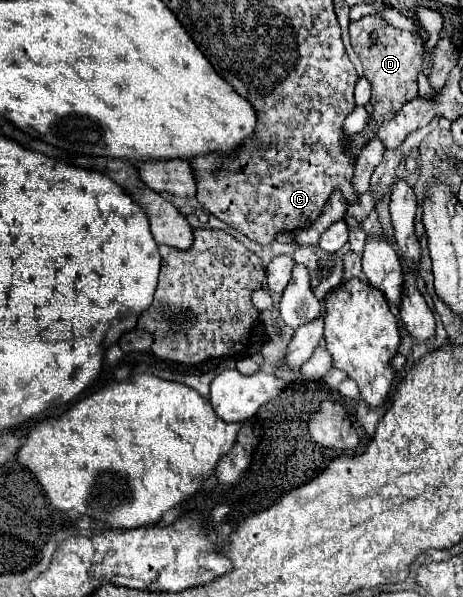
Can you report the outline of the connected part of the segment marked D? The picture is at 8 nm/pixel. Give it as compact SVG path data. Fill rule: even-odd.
M362 16L356 22L350 22L350 38L354 52L360 56L364 66L364 76L372 86L370 104L374 106L374 112L366 124L366 128L354 136L348 136L348 150L352 158L360 154L360 150L374 138L374 130L392 116L398 114L402 104L416 98L416 80L418 74L424 72L424 56L426 56L426 44L420 36L414 36L406 30L390 26L382 16Z

